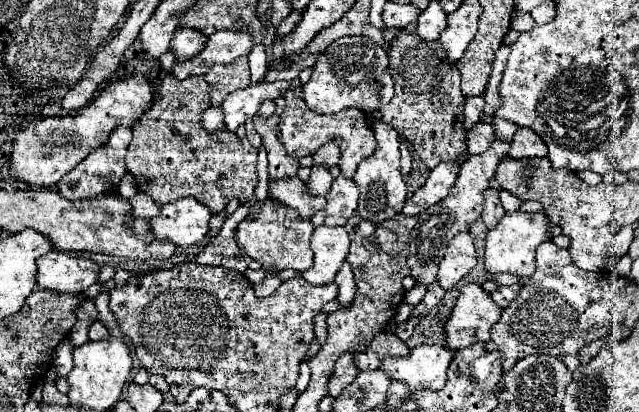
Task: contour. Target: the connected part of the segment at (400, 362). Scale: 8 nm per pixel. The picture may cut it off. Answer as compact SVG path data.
M420 345L410 349L406 357L390 357L382 361L382 371L390 381L404 383L410 391L438 391L446 383L446 369L454 351L438 345Z

